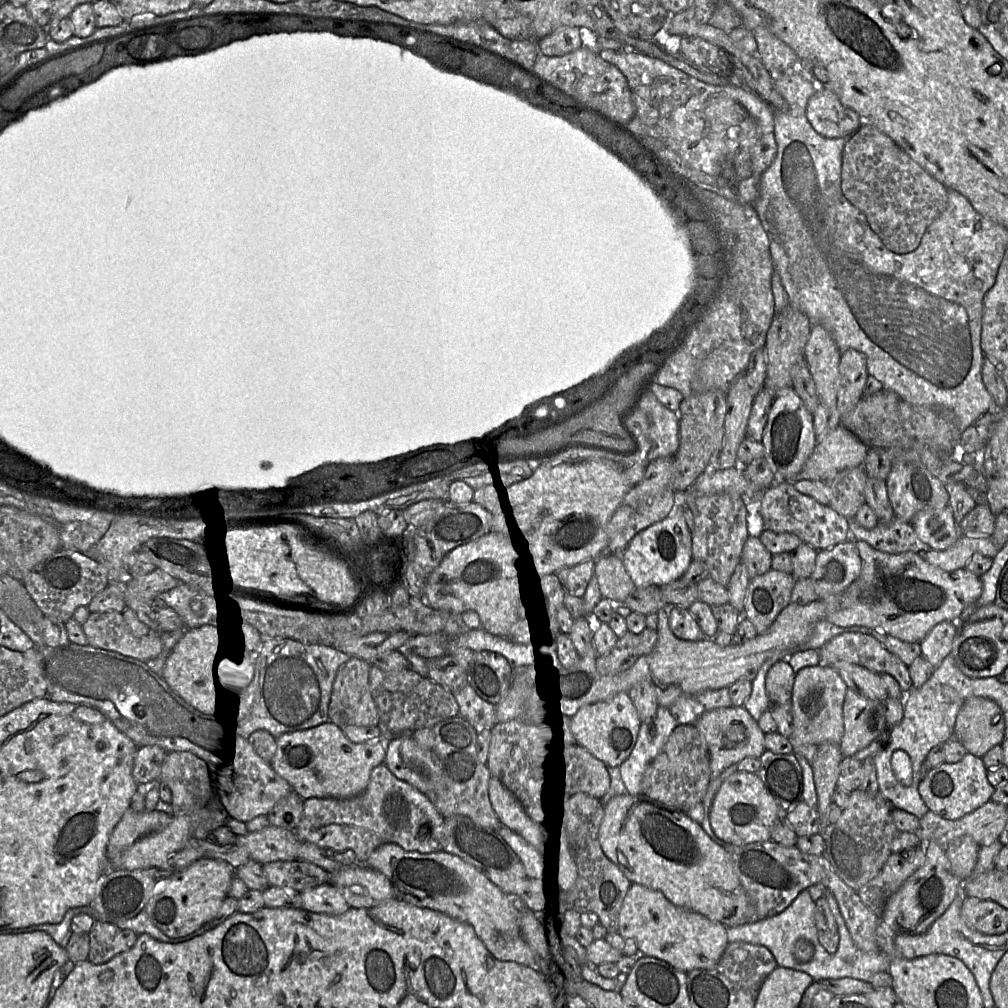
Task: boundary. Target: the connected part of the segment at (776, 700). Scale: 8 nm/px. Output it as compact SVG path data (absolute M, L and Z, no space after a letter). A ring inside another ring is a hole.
M786 660L770 667L765 678L765 689L771 705L791 702L794 679L795 673Z

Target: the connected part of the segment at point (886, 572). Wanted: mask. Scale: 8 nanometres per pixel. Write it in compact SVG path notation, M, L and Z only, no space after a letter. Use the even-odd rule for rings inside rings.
M856 541L856 547L862 561L862 569L858 578L863 582L864 591L858 603L826 617L828 622L836 626L864 626L885 632L907 643L921 642L940 622L957 621L962 611L970 603L976 601L982 593L981 578L966 568L947 572L929 564L916 552L889 554L873 548L865 541Z

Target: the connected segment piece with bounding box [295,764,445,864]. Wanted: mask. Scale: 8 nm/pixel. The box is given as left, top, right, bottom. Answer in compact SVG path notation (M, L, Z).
M381 764L372 769L366 789L356 797L304 800L302 820L295 832L300 841L313 843L324 850L352 850L357 860L364 864L370 854L385 843L396 844L405 851L441 851L444 820L425 794L397 779Z

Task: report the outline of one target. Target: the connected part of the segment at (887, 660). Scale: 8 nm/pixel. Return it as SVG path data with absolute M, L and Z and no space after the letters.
M860 632L839 634L820 648L818 653L818 666L831 666L845 661L877 674L890 674L897 680L905 695L913 688L909 666L871 635Z

